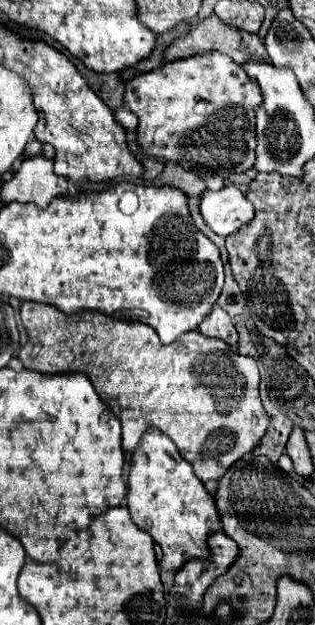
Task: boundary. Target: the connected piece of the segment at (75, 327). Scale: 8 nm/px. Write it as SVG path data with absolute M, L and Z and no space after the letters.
M34 301L22 303L20 317L28 333L28 343L18 353L22 365L42 373L86 373L100 399L110 405L122 423L122 451L126 455L134 453L144 431L154 427L176 443L180 455L194 467L196 477L206 483L210 479L222 479L228 467L250 453L264 437L268 417L258 397L258 365L252 357L234 353L234 349L220 339L210 339L194 329L174 343L162 345L156 331L140 321L126 323L92 311L88 311L88 319L82 321L80 315L66 315L52 305Z

